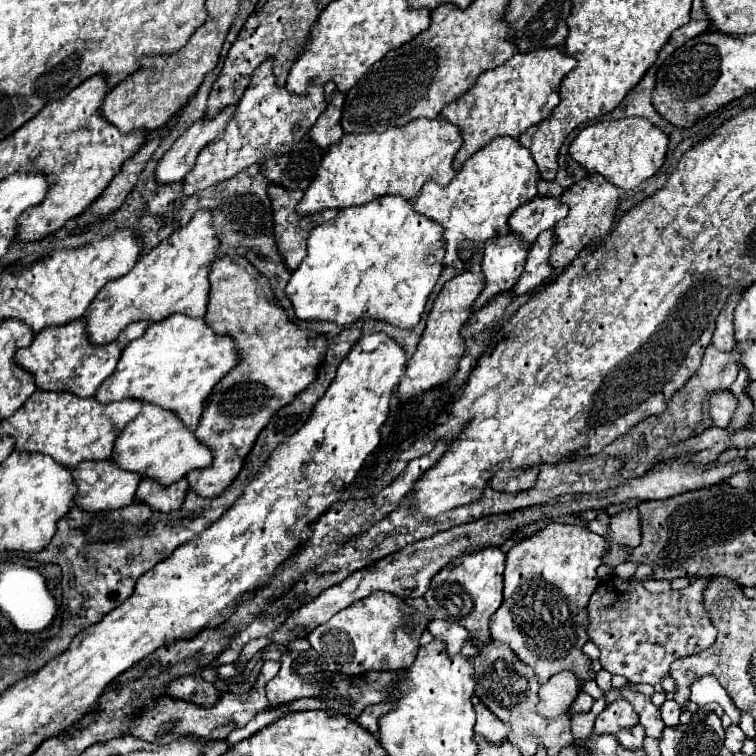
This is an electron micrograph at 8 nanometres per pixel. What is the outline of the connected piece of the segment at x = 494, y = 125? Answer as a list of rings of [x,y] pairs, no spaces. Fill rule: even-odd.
[[[562,46],[518,52],[502,66],[480,74],[476,84],[466,94],[444,106],[442,116],[460,126],[464,140],[462,148],[458,150],[458,156],[454,158],[454,168],[460,170],[460,166],[492,138],[504,134],[516,138],[526,128],[542,122],[558,104],[560,82],[576,66],[574,60],[576,58],[566,54]]]

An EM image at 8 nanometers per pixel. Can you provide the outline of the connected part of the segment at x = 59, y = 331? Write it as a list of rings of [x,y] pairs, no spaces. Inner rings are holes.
[[[78,318],[68,324],[48,326],[46,330],[38,332],[34,342],[28,348],[18,350],[18,354],[14,358],[16,358],[18,366],[22,366],[24,370],[30,370],[34,374],[36,386],[40,390],[74,392],[82,398],[88,398],[88,396],[94,396],[96,390],[100,388],[100,384],[116,370],[116,364],[120,360],[124,346],[128,342],[132,342],[134,338],[140,338],[150,324],[152,322],[132,322],[132,324],[128,324],[126,330],[122,330],[118,334],[118,338],[114,342],[94,344],[94,342],[90,342],[84,318]]]

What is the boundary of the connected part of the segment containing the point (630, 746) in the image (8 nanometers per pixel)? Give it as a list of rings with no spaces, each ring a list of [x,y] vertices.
[[[636,724],[632,730],[620,730],[620,732],[616,734],[616,738],[618,738],[618,742],[620,742],[622,748],[626,748],[626,750],[638,750],[638,748],[642,746],[642,740],[644,740],[646,736],[644,736],[642,726]]]

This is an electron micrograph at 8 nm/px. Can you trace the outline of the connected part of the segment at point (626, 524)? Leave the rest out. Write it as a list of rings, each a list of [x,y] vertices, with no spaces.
[[[624,508],[622,512],[614,514],[610,518],[610,538],[618,544],[624,544],[628,548],[636,548],[640,544],[642,536],[642,524],[640,524],[640,514],[638,508]]]

